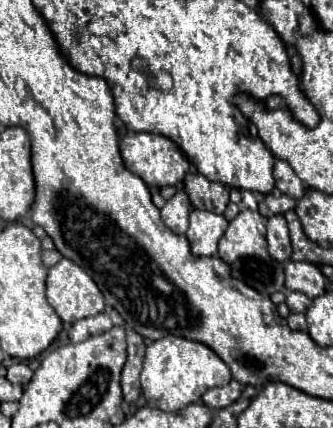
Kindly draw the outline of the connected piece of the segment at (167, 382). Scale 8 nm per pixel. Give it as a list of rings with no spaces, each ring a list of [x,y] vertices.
[[[166,336],[152,342],[145,351],[144,368],[142,368],[142,392],[148,404],[164,410],[178,412],[186,408],[190,402],[202,398],[202,394],[210,388],[224,386],[232,380],[230,368],[224,360],[206,344],[194,342],[180,336]]]

